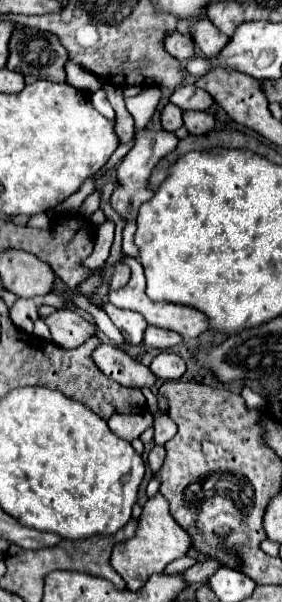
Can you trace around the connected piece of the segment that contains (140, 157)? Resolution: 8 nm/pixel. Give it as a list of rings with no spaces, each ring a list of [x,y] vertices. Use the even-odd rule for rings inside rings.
[[[143,129],[143,131],[137,133],[137,141],[135,141],[133,149],[123,157],[123,161],[121,161],[119,167],[117,167],[119,187],[115,189],[115,193],[113,193],[113,197],[111,197],[111,205],[127,219],[127,225],[125,225],[125,229],[123,229],[123,253],[129,255],[129,257],[137,257],[137,255],[139,255],[139,249],[137,249],[137,245],[133,243],[133,231],[137,229],[137,227],[135,227],[137,209],[139,209],[139,205],[141,205],[143,201],[147,201],[147,199],[153,197],[153,191],[147,189],[147,179],[149,179],[153,167],[157,165],[157,161],[159,161],[165,153],[173,151],[175,147],[177,147],[177,137],[175,137],[175,135],[171,135],[171,133],[167,133],[167,131],[147,131],[147,129]]]

